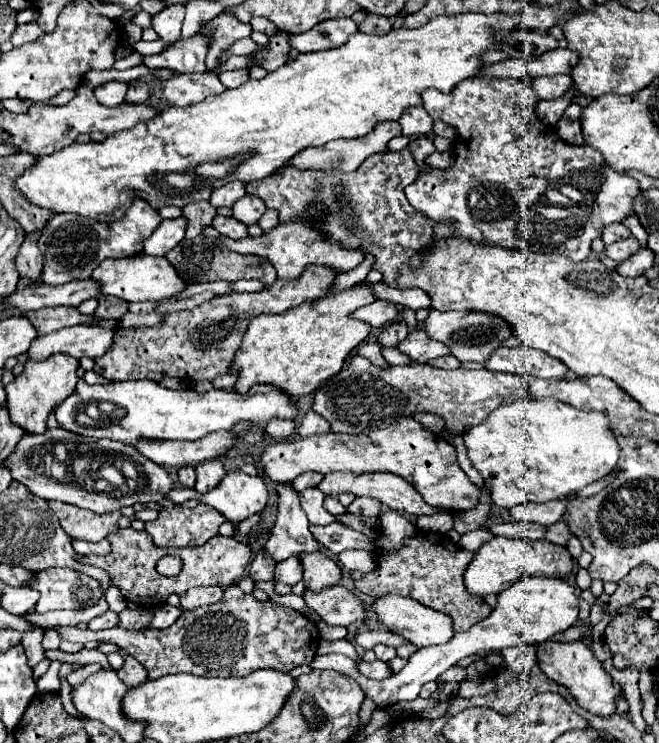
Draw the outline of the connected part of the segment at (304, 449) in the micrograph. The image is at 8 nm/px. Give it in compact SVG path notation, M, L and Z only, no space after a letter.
M412 417L396 419L386 429L342 435L326 433L306 439L282 441L268 445L262 455L262 465L266 475L278 483L290 483L304 471L316 471L322 475L342 471L342 473L394 473L412 483L426 503L450 511L466 511L478 505L482 491L466 477L466 473L456 465L454 447L440 435L428 431Z

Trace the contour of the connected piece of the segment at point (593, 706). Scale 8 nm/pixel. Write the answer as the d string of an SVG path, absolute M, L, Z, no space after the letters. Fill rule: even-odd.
M550 639L550 641L544 641L538 645L536 657L538 657L538 667L556 683L568 687L584 709L588 709L590 713L602 715L602 717L616 713L614 697L620 693L620 685L606 673L604 663L594 657L594 651L590 649L588 643L584 643L584 641L562 643L562 641Z

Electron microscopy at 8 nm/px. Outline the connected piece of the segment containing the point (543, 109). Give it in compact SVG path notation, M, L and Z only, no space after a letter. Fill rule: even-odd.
M572 85L570 91L564 95L564 99L556 99L556 101L540 101L538 103L538 117L548 123L548 125L556 125L556 121L562 117L562 113L566 111L566 107L574 101L574 95L576 95L576 87Z

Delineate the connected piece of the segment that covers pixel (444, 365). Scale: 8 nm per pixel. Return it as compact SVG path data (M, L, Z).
M446 355L446 357L430 359L430 361L428 361L428 365L438 367L438 369L458 369L458 367L460 367L460 361L458 361L454 355Z

